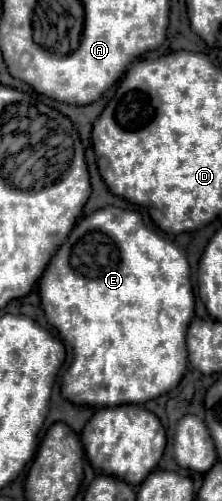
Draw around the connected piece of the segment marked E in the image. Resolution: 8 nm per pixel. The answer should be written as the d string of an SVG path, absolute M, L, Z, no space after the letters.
M105 206L83 220L77 222L65 244L57 250L53 260L49 262L45 274L38 282L38 291L41 294L41 306L45 310L47 322L55 326L63 338L65 344L73 348L73 364L69 366L65 380L63 380L63 396L73 404L89 404L89 406L121 406L121 404L143 404L147 400L153 400L157 396L167 394L173 390L187 370L187 346L185 346L185 334L187 326L193 318L193 288L191 288L191 274L189 274L189 262L183 256L183 252L171 244L169 240L159 234L147 224L143 224L143 218L135 210L123 210L117 206Z

